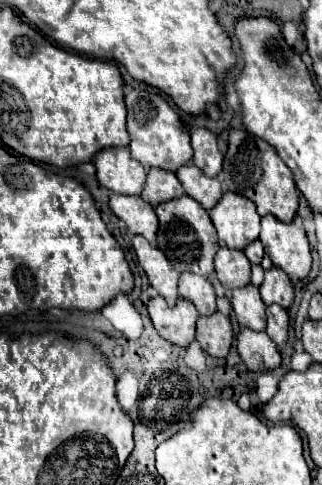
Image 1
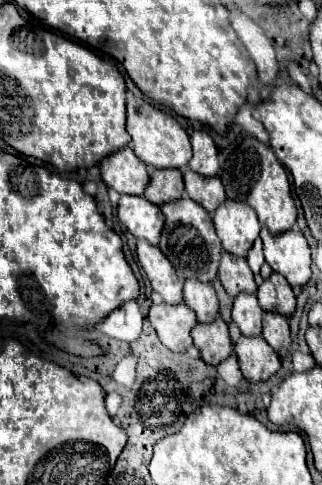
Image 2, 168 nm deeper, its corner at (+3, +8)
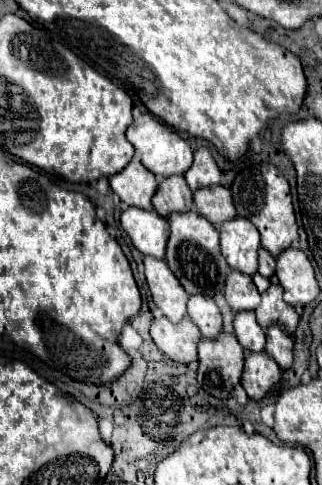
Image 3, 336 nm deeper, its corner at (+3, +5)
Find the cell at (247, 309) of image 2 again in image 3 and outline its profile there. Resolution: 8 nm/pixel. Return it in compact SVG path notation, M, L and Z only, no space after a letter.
M252 311L236 313L234 333L246 351L262 351L264 349L264 343L266 343L264 329L258 325L256 315Z

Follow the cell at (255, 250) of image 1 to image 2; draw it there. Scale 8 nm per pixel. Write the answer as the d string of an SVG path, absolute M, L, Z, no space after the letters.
M258 238L256 242L254 242L254 246L252 246L252 250L250 250L250 254L248 254L248 264L250 264L250 268L252 268L252 272L254 274L258 274L260 272L260 268L262 268L262 264L264 264L264 254L262 254L262 240Z

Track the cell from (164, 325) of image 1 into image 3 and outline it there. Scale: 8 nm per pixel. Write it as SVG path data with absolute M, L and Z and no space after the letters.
M164 317L154 319L150 327L150 335L158 349L176 363L192 363L198 359L196 345L202 339L200 329L188 317L180 323L172 323Z

